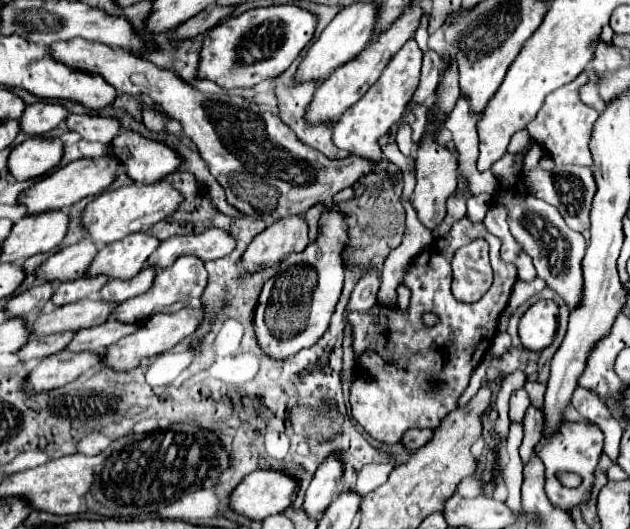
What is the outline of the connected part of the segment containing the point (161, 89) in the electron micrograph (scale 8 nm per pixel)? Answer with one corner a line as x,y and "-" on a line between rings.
68,40
52,44
50,48
54,58
66,66
82,72
96,72
118,92
144,94
154,100
170,118
182,124
184,134
196,144
212,176
226,190
228,204
268,224
284,216
304,214
318,202
330,202
334,194
354,186
362,176
374,172
378,164
376,160
354,154
342,160
330,160
322,152
300,142
278,114
226,90
214,94
200,92
172,70
162,70
140,54
88,40

